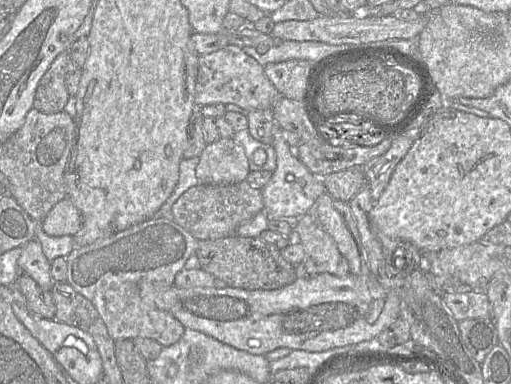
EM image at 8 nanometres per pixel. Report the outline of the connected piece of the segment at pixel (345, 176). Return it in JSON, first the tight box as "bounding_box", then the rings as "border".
{"bounding_box":[322,168,367,202],"border":[[[349,168],[322,178],[328,193],[333,199],[347,202],[367,185],[362,168]]]}

